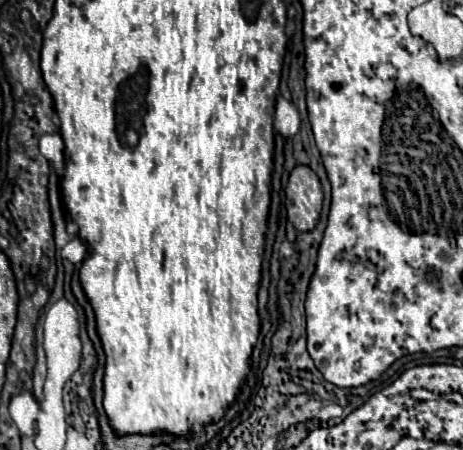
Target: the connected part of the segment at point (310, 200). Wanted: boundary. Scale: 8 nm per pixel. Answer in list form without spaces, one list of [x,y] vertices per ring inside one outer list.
[[[295,165],[285,187],[285,209],[297,231],[315,227],[323,203],[323,189],[307,165]]]

